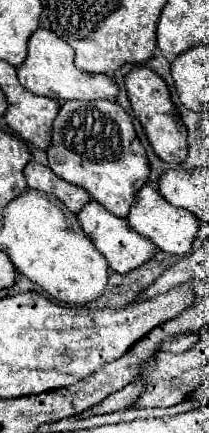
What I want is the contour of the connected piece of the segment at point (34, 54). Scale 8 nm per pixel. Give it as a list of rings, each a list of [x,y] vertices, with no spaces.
[[[36,29],[32,37],[28,39],[28,57],[18,67],[18,79],[22,87],[28,91],[50,97],[56,101],[68,101],[68,99],[82,99],[82,101],[94,101],[94,99],[116,99],[118,85],[108,75],[90,75],[74,65],[74,49],[60,37],[56,37],[50,29]]]

